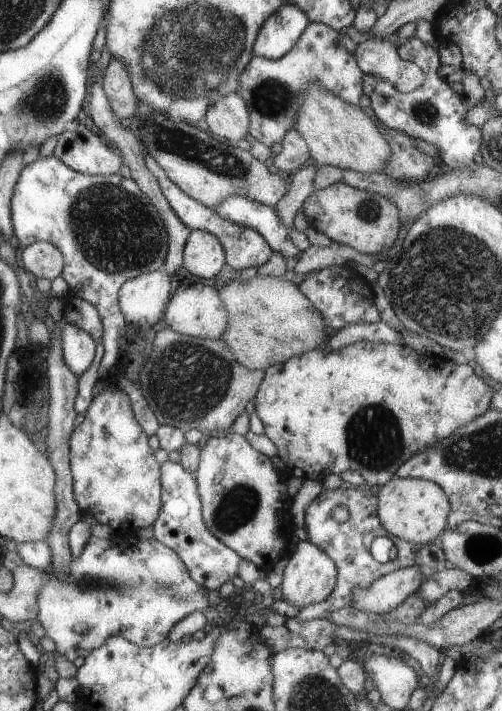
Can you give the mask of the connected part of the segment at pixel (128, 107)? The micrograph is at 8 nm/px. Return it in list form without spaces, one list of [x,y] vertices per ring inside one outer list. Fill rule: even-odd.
[[[115,57],[104,68],[102,87],[113,114],[121,118],[133,118],[136,112],[137,98],[133,94],[132,84],[124,64]]]

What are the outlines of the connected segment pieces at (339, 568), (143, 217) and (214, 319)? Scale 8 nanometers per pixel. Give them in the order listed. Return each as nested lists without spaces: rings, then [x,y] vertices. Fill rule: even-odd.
[[[343,486],[343,488],[322,489],[322,491],[309,503],[304,511],[303,530],[306,540],[322,550],[333,562],[336,568],[336,579],[333,590],[325,600],[303,607],[293,616],[295,619],[306,621],[309,619],[325,619],[330,612],[347,606],[347,597],[352,586],[365,589],[374,580],[394,571],[410,567],[413,562],[415,547],[407,541],[391,537],[381,526],[376,513],[377,497],[374,490],[360,490],[358,487]],[[334,506],[345,506],[348,518],[345,522],[337,522],[331,517]],[[377,537],[387,537],[392,540],[396,548],[396,557],[393,560],[377,562],[369,552],[370,542]]]
[[[53,155],[39,157],[23,166],[14,184],[10,200],[12,235],[21,249],[34,241],[52,244],[62,254],[63,266],[60,276],[68,284],[68,292],[92,304],[102,324],[103,355],[97,368],[99,378],[109,377],[119,352],[118,339],[126,330],[126,322],[118,303],[118,290],[127,279],[153,272],[161,268],[168,249],[168,238],[157,209],[139,190],[135,181],[117,175],[88,175],[65,166]]]
[[[181,280],[175,294],[170,296],[169,302],[164,308],[161,325],[190,337],[219,340],[225,330],[226,322],[226,308],[214,287],[209,287],[201,282],[192,283]]]

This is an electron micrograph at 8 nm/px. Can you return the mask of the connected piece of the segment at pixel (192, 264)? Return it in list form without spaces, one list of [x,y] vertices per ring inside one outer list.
[[[191,229],[182,248],[182,266],[196,278],[213,278],[224,264],[224,250],[217,237]]]

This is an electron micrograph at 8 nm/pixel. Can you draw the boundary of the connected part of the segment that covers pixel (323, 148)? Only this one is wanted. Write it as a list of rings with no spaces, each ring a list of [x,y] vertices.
[[[309,85],[306,88],[292,128],[303,137],[310,157],[317,165],[333,165],[362,175],[370,175],[382,173],[382,168],[391,156],[388,142],[379,133],[372,118],[363,113],[361,107],[346,103],[317,85]]]

